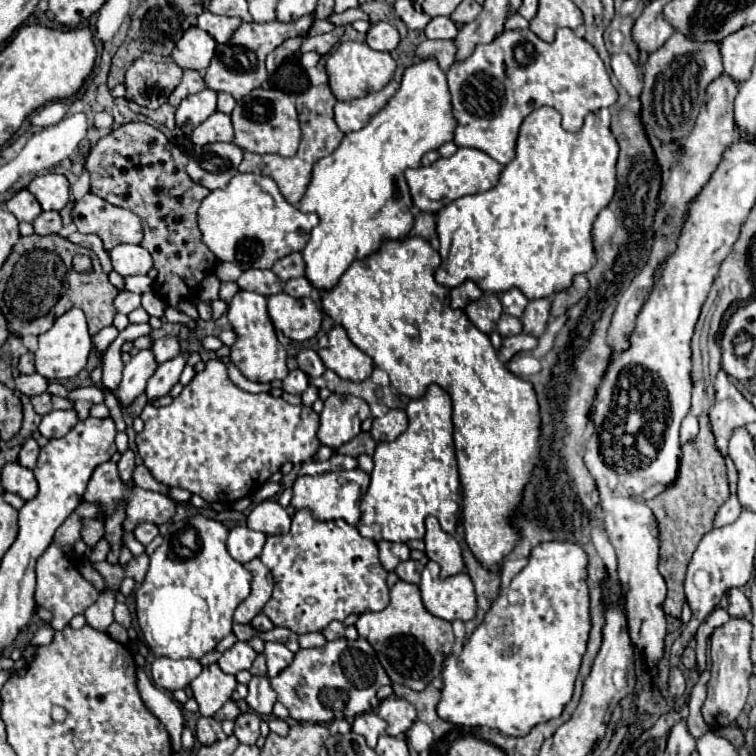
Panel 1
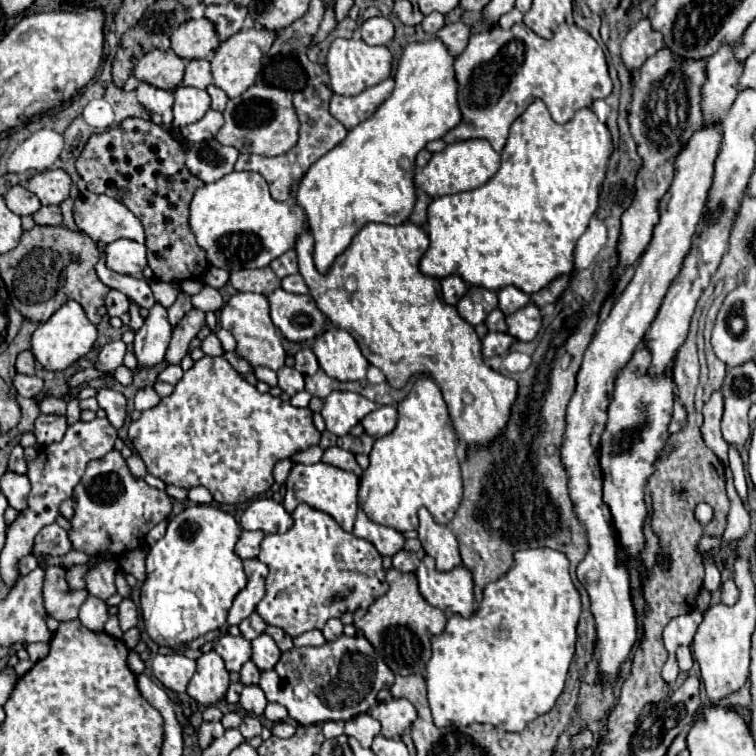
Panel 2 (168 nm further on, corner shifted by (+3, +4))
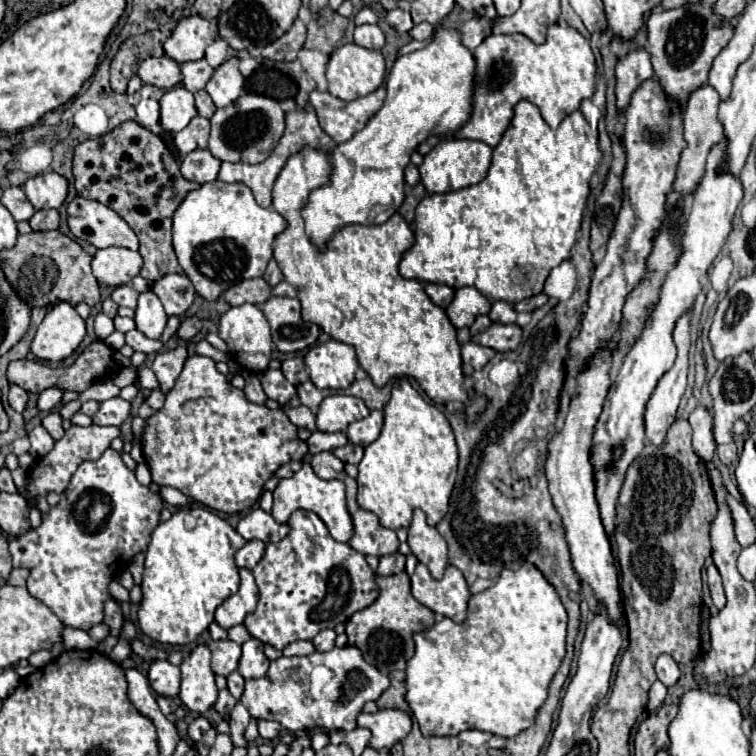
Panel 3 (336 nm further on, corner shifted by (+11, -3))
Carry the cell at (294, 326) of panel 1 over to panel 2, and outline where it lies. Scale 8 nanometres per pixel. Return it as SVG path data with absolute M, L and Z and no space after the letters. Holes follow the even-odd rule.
M276 289L268 301L272 321L288 341L308 341L322 331L322 311L310 295Z

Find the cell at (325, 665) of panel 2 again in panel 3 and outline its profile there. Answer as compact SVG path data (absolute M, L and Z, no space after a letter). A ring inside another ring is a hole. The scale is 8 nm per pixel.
M344 646L328 652L312 652L310 656L282 656L270 662L264 678L246 680L240 702L246 706L250 716L276 720L282 728L294 734L302 730L348 732L356 728L356 716L362 712L362 706L370 700L378 700L388 684L388 676L372 668L356 646ZM320 670L326 670L328 676L320 674Z

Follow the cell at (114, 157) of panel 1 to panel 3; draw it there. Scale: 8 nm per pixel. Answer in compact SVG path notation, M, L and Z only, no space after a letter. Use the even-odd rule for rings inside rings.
M128 120L102 138L90 138L78 144L74 150L72 170L80 196L100 200L120 214L136 232L140 240L140 254L144 258L144 266L140 270L142 278L156 282L160 276L170 272L184 274L172 248L172 214L184 196L200 184L184 180L172 152L156 134L138 122Z

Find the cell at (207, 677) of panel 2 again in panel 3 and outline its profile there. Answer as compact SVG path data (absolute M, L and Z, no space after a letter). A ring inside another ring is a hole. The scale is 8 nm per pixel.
M196 646L188 658L180 664L182 670L182 688L180 700L194 712L206 712L214 706L218 698L218 688L214 684L214 672L210 668L210 650L208 646Z

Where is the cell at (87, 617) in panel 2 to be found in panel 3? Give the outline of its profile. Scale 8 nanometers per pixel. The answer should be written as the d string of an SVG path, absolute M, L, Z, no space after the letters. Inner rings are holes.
M108 448L98 460L80 464L68 488L60 496L60 504L52 506L48 514L42 514L38 528L32 528L28 534L10 542L10 554L14 566L30 570L26 580L30 596L44 602L66 626L90 630L92 626L100 624L104 616L104 602L112 598L108 584L132 562L138 552L146 552L150 534L160 522L160 510L164 508L164 502L156 492L136 480L134 470L130 470L122 462L120 452L112 448Z

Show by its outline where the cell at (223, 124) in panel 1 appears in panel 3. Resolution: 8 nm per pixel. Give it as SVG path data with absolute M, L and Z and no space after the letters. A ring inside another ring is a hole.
M192 118L190 124L174 134L174 144L180 150L180 154L188 154L196 148L208 146L208 134L210 134L210 122L206 118Z

